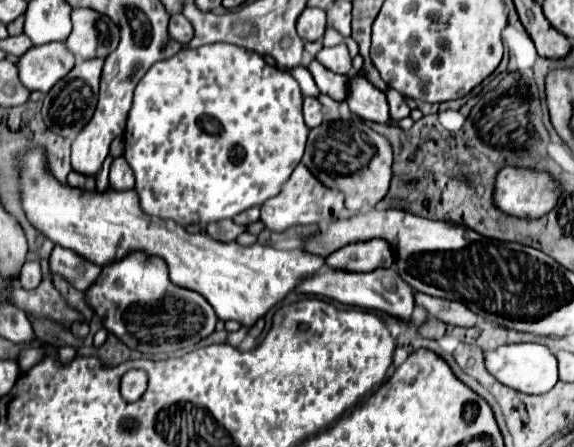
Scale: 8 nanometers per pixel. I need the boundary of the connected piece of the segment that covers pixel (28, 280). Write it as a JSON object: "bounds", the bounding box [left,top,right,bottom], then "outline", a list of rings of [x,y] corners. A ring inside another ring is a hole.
{"bounds":[21,260,41,290],"outline":[[[31,260],[23,264],[23,272],[21,272],[21,286],[31,290],[37,288],[41,282],[41,266],[39,260]]]}

